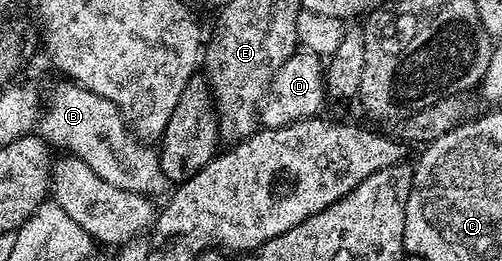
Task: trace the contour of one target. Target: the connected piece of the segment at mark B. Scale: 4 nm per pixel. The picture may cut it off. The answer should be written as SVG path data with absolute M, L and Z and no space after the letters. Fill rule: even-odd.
M60 82L52 92L52 97L48 100L48 109L43 109L38 120L38 134L53 149L63 150L65 153L77 156L98 178L110 182L118 190L127 192L137 192L140 196L149 198L155 197L155 192L160 192L166 187L166 181L160 169L160 158L155 147L149 146L145 141L139 139L132 131L129 121L126 119L120 107L90 90L80 87L71 82Z

